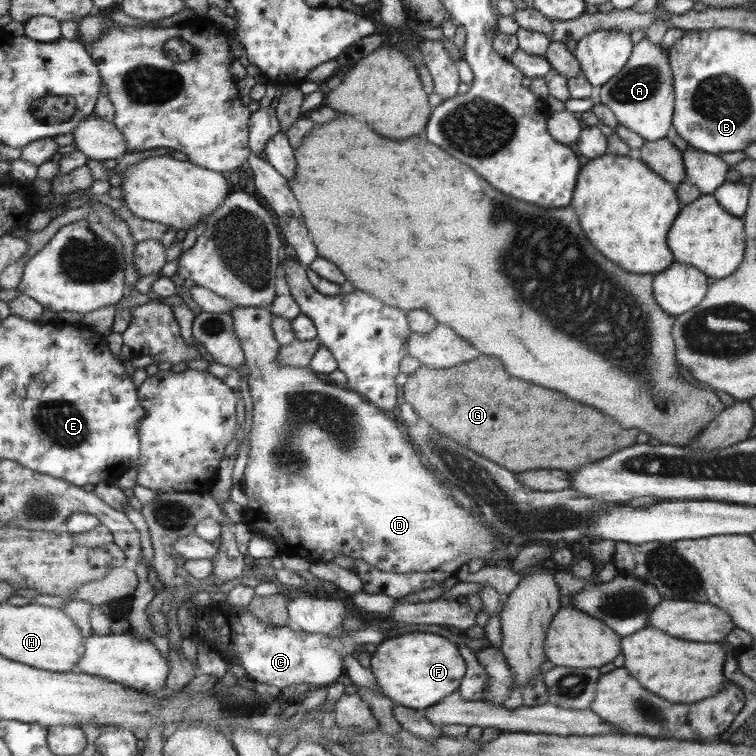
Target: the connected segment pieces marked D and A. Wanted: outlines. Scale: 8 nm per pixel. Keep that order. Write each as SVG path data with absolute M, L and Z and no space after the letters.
M234 306L230 315L234 319L235 334L240 338L240 344L243 345L243 352L246 356L246 366L248 366L248 384L250 394L252 396L252 430L249 436L250 453L248 465L244 471L242 483L239 485L242 491L248 497L248 506L246 506L246 514L242 521L250 524L255 533L264 535L266 539L276 544L278 547L277 559L282 554L298 555L308 559L312 563L332 562L334 555L344 555L354 560L362 560L371 566L374 566L379 572L390 572L398 575L427 573L442 568L444 564L452 560L458 560L463 556L471 556L472 559L484 558L488 552L494 550L494 546L500 543L504 546L504 538L496 534L490 534L490 528L484 530L486 526L480 526L482 520L476 520L476 516L472 516L472 512L468 510L468 506L460 506L448 492L444 486L436 484L430 474L426 472L426 468L420 464L420 456L412 450L411 442L406 442L406 433L402 427L397 424L394 417L382 413L375 405L368 401L361 393L352 389L340 387L332 383L330 380L323 378L321 374L308 367L294 367L294 365L284 365L280 361L276 361L279 356L281 345L274 338L271 322L272 316L267 307L244 307Z
M645 36L635 44L627 66L607 84L600 87L600 103L607 105L630 130L646 141L660 140L673 132L674 88L668 55L661 46L652 44Z

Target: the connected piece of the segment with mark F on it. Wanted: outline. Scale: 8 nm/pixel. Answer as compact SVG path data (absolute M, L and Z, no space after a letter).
M414 631L390 637L377 645L376 652L370 658L370 670L384 696L394 704L420 711L435 707L459 690L466 674L466 662L457 645L448 638L436 633Z

